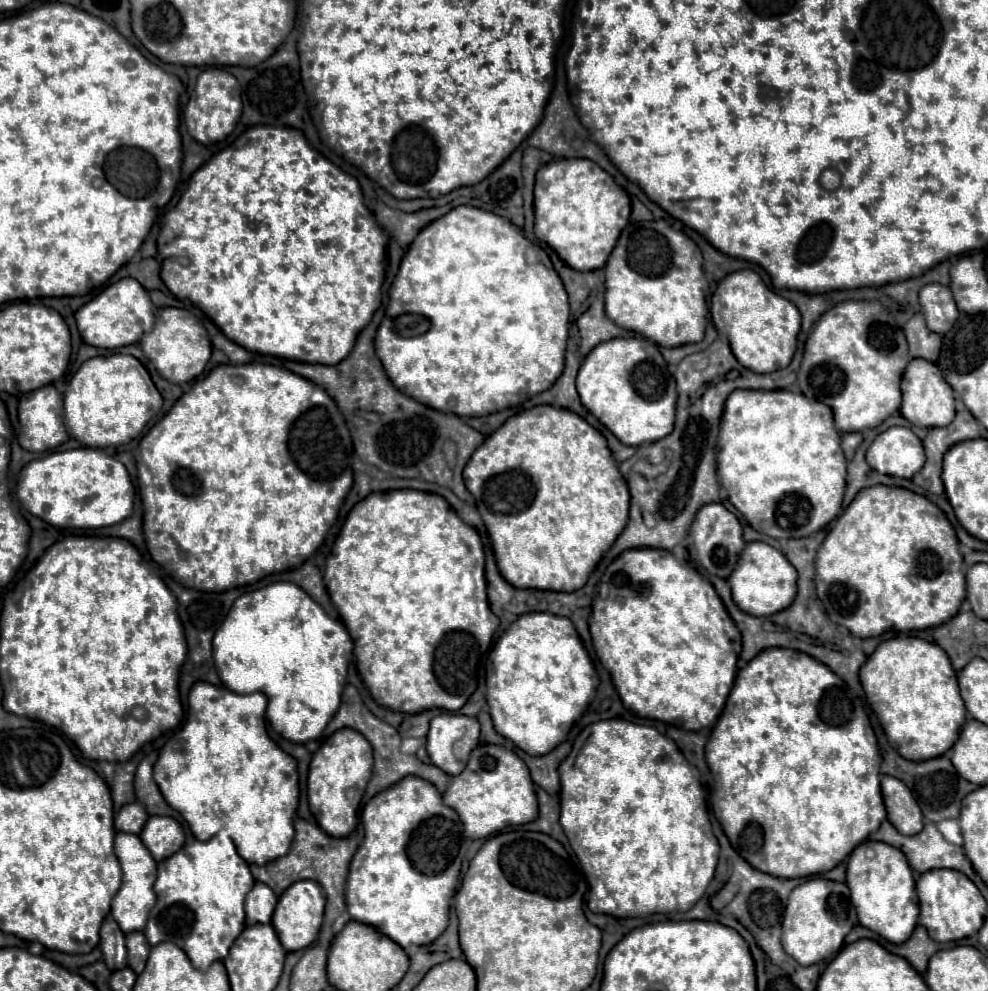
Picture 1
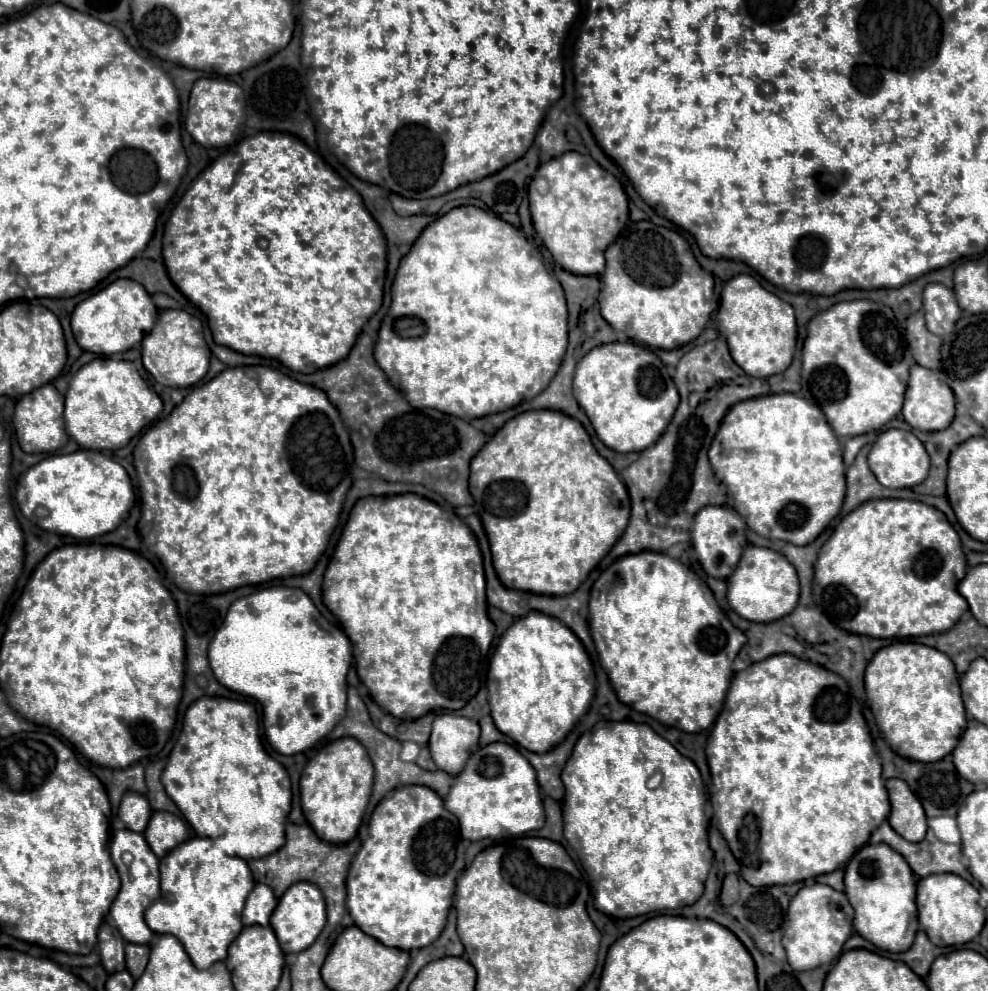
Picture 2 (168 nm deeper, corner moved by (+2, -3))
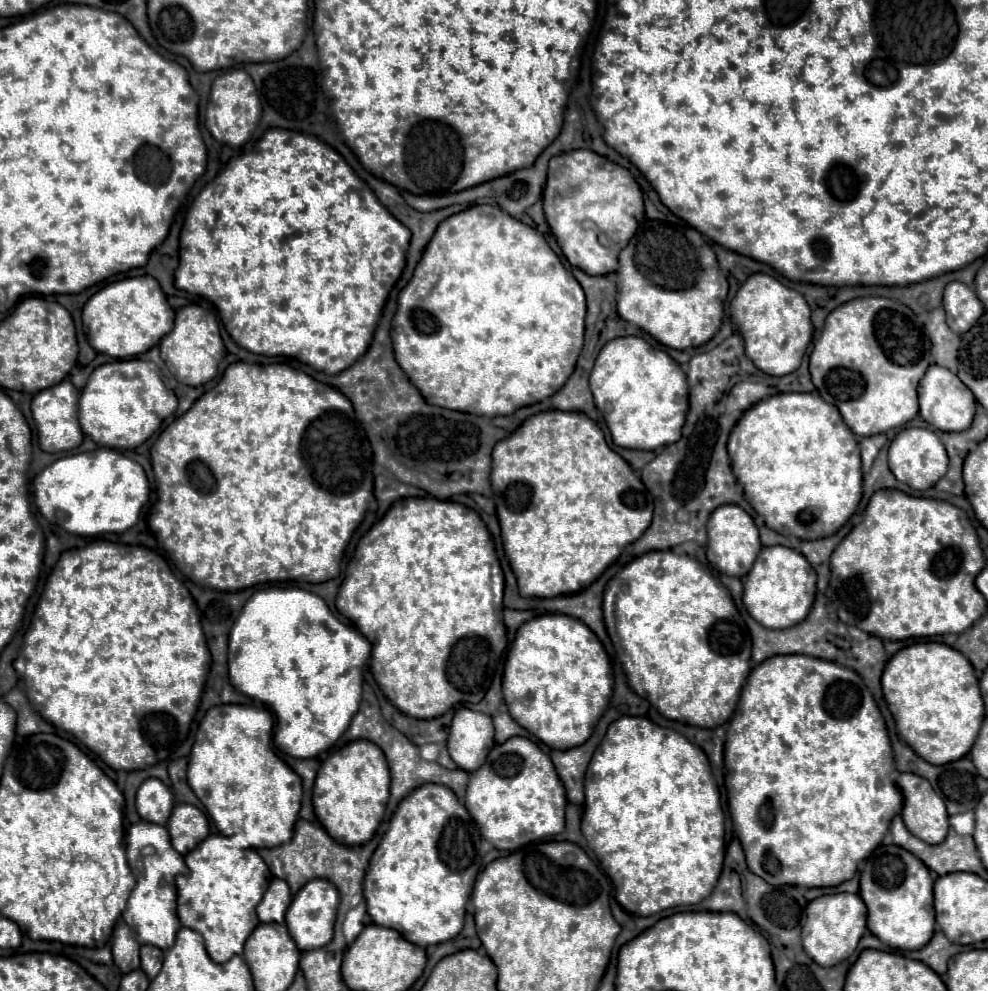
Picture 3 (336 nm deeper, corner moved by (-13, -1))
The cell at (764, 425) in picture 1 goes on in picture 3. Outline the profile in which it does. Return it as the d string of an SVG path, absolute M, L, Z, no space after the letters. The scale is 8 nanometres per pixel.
M775 394L751 406L729 436L731 468L739 484L743 486L745 500L757 514L765 518L765 524L783 534L797 536L801 540L817 540L835 534L857 510L861 500L861 456L855 434L843 424L839 410L827 404L819 394Z

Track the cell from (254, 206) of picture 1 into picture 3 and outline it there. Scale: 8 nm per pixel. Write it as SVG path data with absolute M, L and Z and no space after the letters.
M273 128L263 134L263 138L255 144L255 148L249 154L231 159L223 172L215 180L211 180L205 186L205 190L193 200L181 230L181 250L179 250L179 268L175 272L175 286L213 302L221 314L221 322L229 332L229 336L249 352L263 356L294 358L325 374L339 374L341 370L349 368L369 348L385 300L403 272L409 240L411 232L387 212L387 208L377 200L373 190L353 172L351 166L347 166L347 162L341 158L339 152L335 152L329 144L313 136Z

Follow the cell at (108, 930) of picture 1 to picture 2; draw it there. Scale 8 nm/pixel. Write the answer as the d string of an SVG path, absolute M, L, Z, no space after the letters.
M102 924L98 930L97 948L102 956L102 966L106 968L108 974L119 972L125 969L125 942L118 934L116 928Z

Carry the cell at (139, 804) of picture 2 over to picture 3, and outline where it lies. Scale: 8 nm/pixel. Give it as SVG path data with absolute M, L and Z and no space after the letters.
M157 778L145 780L137 790L137 812L143 820L153 824L167 824L173 810L173 794L171 790Z

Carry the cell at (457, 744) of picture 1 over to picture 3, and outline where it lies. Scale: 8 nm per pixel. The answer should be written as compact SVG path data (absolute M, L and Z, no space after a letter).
M461 708L455 712L449 728L447 748L453 762L461 770L465 772L477 770L493 746L495 740L491 716L473 712L469 708Z

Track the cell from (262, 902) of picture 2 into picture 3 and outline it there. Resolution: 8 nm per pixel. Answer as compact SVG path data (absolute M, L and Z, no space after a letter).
M271 880L263 900L257 906L257 916L261 922L285 922L285 912L291 904L291 892L285 880Z

